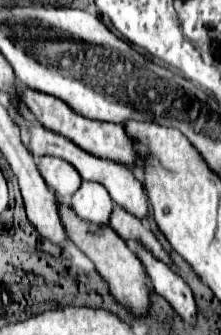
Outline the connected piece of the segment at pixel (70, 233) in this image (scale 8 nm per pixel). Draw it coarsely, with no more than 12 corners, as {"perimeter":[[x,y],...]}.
{"perimeter":[[58,202],[66,236],[112,296],[146,314],[146,272],[106,224],[86,224]]}

